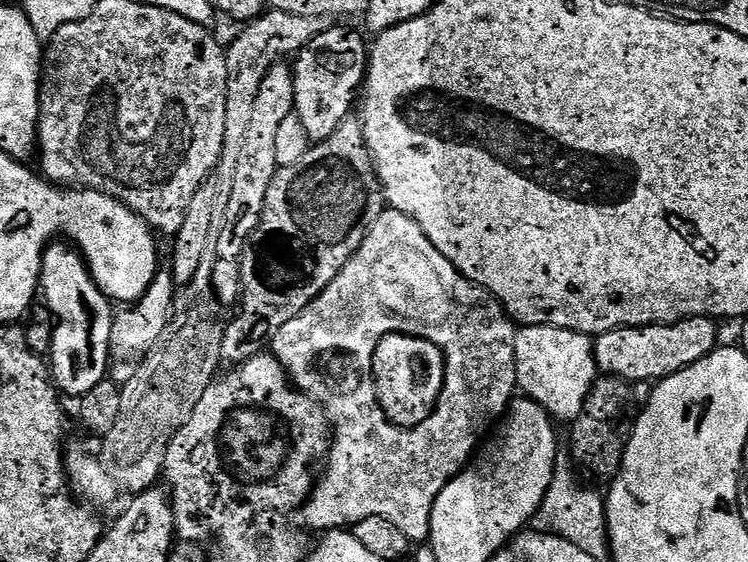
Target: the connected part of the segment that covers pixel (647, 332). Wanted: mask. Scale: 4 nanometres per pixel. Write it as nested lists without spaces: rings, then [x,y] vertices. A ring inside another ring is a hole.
[[[690,316],[673,324],[651,324],[646,328],[616,328],[595,337],[591,359],[608,376],[659,382],[709,356],[718,344],[716,328],[717,321],[707,316]]]

